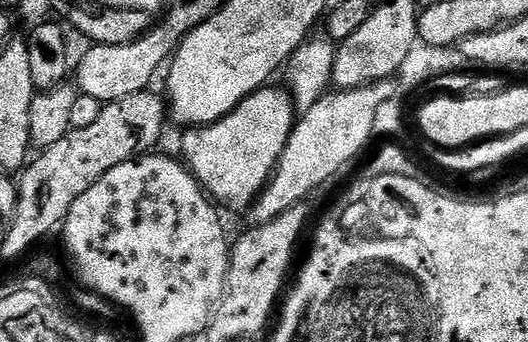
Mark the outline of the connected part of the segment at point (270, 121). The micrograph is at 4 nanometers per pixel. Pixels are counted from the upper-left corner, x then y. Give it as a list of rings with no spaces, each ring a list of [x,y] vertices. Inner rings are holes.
[[[266,85],[254,95],[247,96],[230,115],[225,115],[219,121],[209,123],[206,127],[188,128],[181,139],[184,162],[197,178],[197,182],[222,208],[230,207],[233,211],[248,212],[257,196],[269,183],[277,162],[281,160],[283,149],[289,143],[289,135],[293,132],[295,122],[293,97],[288,90],[281,88],[280,91],[273,86]]]

